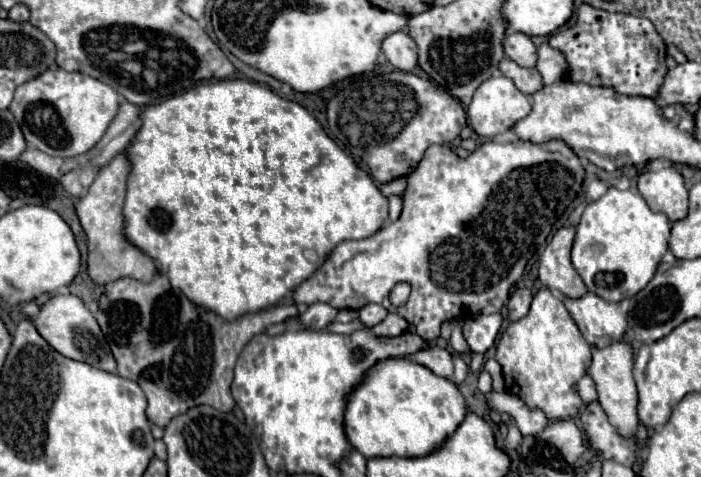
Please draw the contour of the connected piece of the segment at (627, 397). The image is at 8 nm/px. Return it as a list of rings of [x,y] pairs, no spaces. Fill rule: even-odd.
[[[613,342],[609,348],[593,348],[593,362],[589,366],[589,376],[597,384],[597,394],[599,394],[599,404],[609,416],[609,422],[615,426],[615,430],[625,436],[633,438],[637,428],[639,428],[639,416],[637,416],[637,386],[631,374],[633,368],[633,350],[625,342]]]

